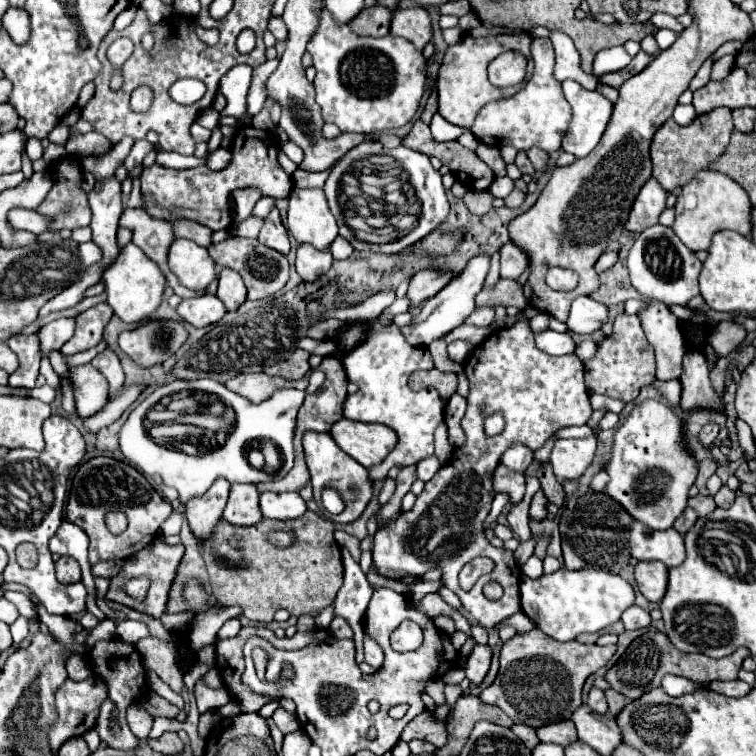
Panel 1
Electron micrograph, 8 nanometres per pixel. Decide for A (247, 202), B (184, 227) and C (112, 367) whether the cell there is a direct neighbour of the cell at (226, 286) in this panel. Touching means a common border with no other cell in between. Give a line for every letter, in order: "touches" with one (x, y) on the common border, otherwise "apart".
A: apart
B: apart
C: apart

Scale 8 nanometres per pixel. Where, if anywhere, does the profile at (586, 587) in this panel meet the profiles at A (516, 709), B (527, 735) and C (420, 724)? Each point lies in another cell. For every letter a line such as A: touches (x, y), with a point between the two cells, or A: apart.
A: touches (552, 637)
B: apart
C: apart

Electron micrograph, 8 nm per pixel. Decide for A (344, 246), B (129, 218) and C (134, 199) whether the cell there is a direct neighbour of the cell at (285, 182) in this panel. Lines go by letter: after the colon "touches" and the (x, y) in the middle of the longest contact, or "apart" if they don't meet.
A: apart
B: touches (155, 217)
C: touches (141, 192)

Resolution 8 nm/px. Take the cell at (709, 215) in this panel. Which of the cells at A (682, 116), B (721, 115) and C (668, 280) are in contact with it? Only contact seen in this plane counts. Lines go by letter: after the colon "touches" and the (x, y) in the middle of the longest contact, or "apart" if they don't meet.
A: apart
B: touches (694, 175)
C: touches (681, 240)

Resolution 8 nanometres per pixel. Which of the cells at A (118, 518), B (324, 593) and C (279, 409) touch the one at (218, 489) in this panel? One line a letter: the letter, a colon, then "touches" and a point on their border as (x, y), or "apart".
A: apart
B: touches (211, 530)
C: touches (209, 488)

